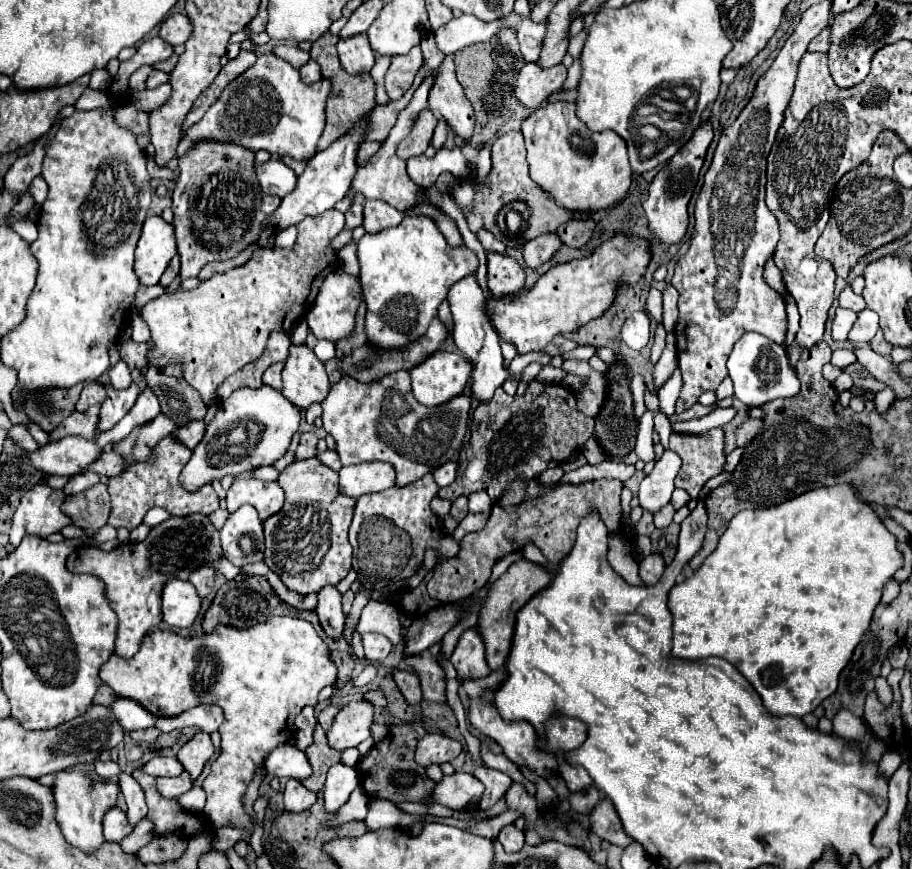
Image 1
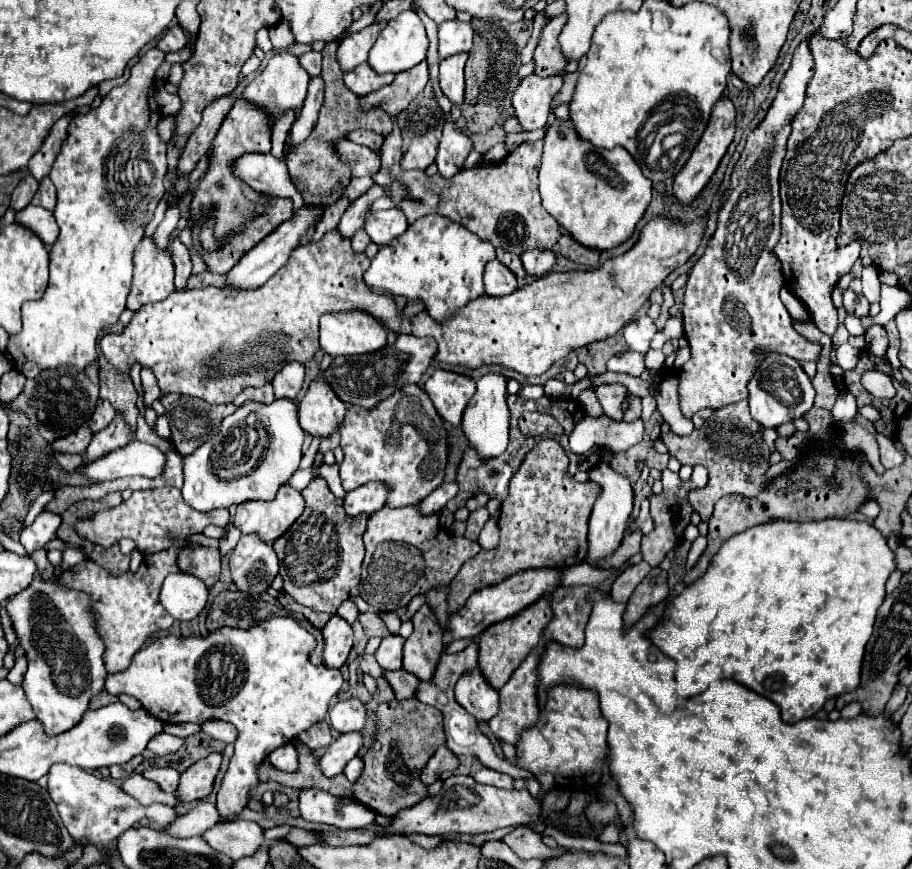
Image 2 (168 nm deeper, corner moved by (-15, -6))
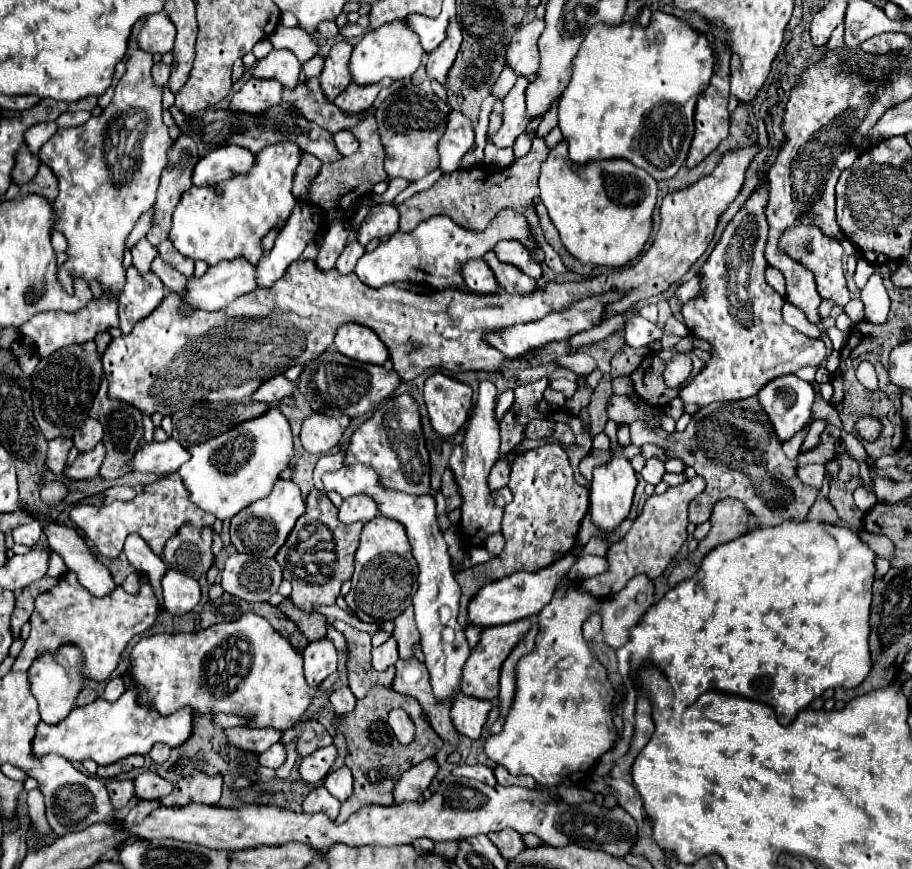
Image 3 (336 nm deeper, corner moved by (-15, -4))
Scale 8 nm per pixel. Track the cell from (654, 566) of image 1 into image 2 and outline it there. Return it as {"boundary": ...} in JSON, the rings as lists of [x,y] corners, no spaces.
{"boundary":[[[653,567],[651,573],[637,585],[633,595],[627,601],[627,611],[625,611],[625,625],[633,625],[635,621],[641,619],[641,615],[653,607],[655,603],[667,599],[669,595],[669,585],[667,585],[667,571]]]}

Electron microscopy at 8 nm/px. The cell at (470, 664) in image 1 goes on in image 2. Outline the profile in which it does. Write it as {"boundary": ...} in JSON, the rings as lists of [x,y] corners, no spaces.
{"boundary":[[[479,667],[459,679],[455,685],[455,699],[477,721],[489,721],[499,711],[499,693],[487,683]]]}

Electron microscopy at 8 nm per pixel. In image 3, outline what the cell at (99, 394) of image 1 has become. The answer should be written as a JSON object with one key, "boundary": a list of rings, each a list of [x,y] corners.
{"boundary":[[[87,419],[85,421],[85,425],[79,429],[79,431],[75,431],[75,435],[73,435],[73,445],[79,449],[79,453],[83,453],[83,451],[91,451],[99,441],[101,441],[101,437],[103,437],[103,427],[101,427],[101,423],[97,421],[97,419]]]}

